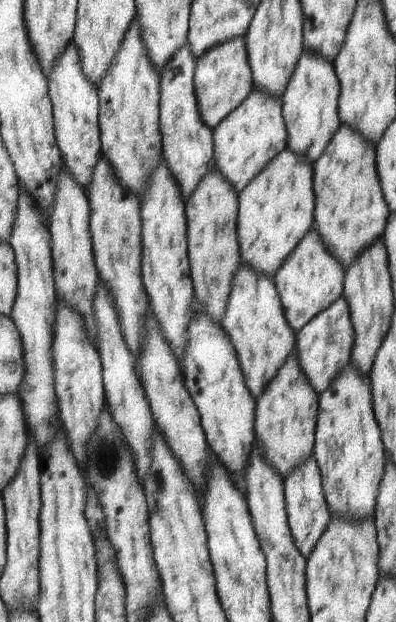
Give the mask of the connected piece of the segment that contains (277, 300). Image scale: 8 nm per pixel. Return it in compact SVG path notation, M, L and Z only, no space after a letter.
M243 263L241 267L235 276L229 305L221 325L236 347L245 381L257 401L287 363L289 356L293 355L297 333L289 325L275 277L262 276L252 266L245 266Z

